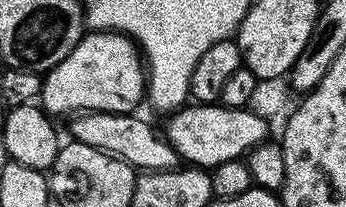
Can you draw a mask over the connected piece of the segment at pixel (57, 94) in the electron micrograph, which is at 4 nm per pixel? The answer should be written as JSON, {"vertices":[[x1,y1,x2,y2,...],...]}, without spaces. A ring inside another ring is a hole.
{"vertices":[[94,31,82,35,80,41,55,65,50,71,44,72,41,81,40,106,50,116,72,116,74,113,88,111,106,111,109,114,133,113,137,106,143,103,147,95,147,68,143,62,143,56,136,43,128,35,122,35,120,31]]}

